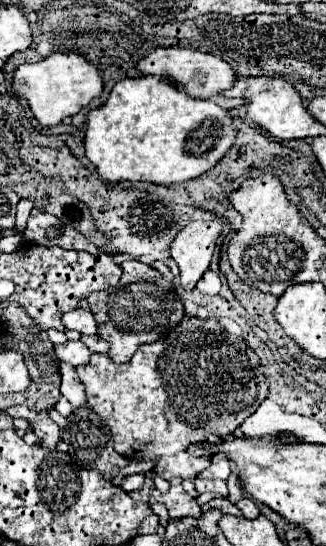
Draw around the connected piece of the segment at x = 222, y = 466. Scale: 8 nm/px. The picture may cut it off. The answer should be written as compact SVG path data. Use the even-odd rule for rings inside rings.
M222 458L222 460L214 460L210 464L210 468L206 468L204 472L200 472L198 476L200 478L222 478L222 480L226 480L230 476L230 472L232 472L232 462L226 460L226 458Z

